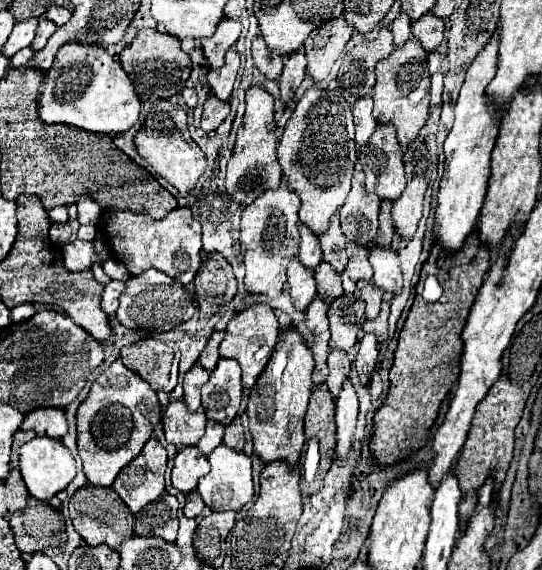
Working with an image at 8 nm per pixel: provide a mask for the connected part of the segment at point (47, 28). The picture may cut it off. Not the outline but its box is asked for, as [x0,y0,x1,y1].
[31,19,57,51]

